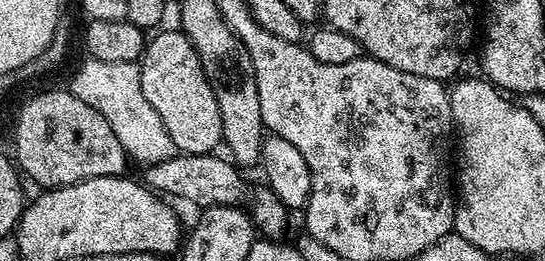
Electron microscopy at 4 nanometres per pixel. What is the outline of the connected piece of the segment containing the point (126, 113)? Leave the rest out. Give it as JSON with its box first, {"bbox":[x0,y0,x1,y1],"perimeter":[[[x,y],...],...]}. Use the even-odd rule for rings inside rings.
{"bbox":[67,59,179,167],"perimeter":[[[85,59],[85,62],[73,73],[73,78],[67,82],[67,88],[87,107],[95,107],[107,123],[111,123],[111,131],[123,143],[123,151],[129,156],[130,162],[148,167],[155,163],[163,163],[167,159],[178,156],[179,150],[175,147],[175,139],[163,127],[163,119],[159,119],[159,111],[147,103],[147,95],[143,95],[141,82],[141,67],[136,61],[123,63],[107,63]]]}

